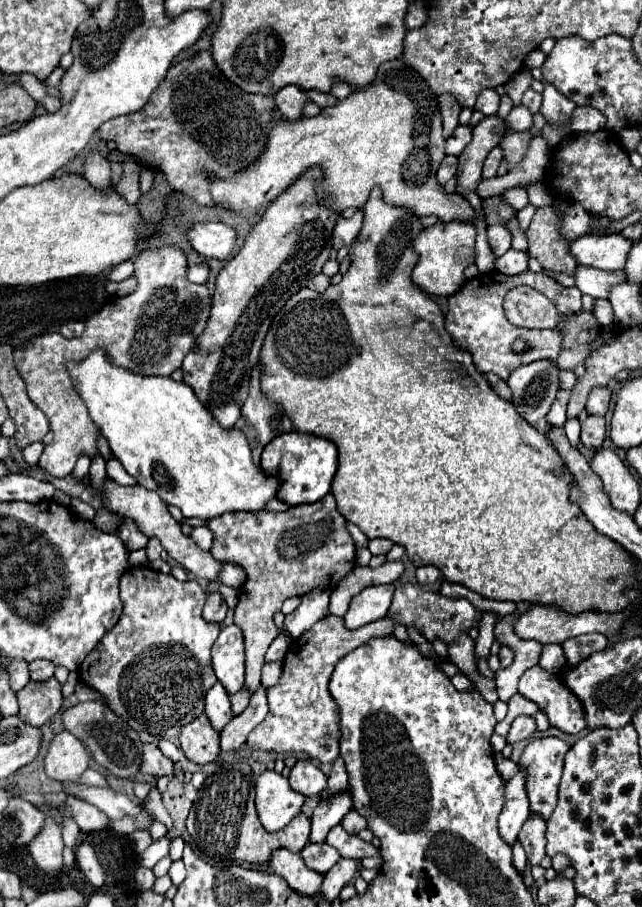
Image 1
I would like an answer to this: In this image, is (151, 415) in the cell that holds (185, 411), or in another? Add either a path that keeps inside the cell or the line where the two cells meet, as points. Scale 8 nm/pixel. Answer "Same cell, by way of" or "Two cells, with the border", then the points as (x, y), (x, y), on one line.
Same cell, by way of (168, 411)

